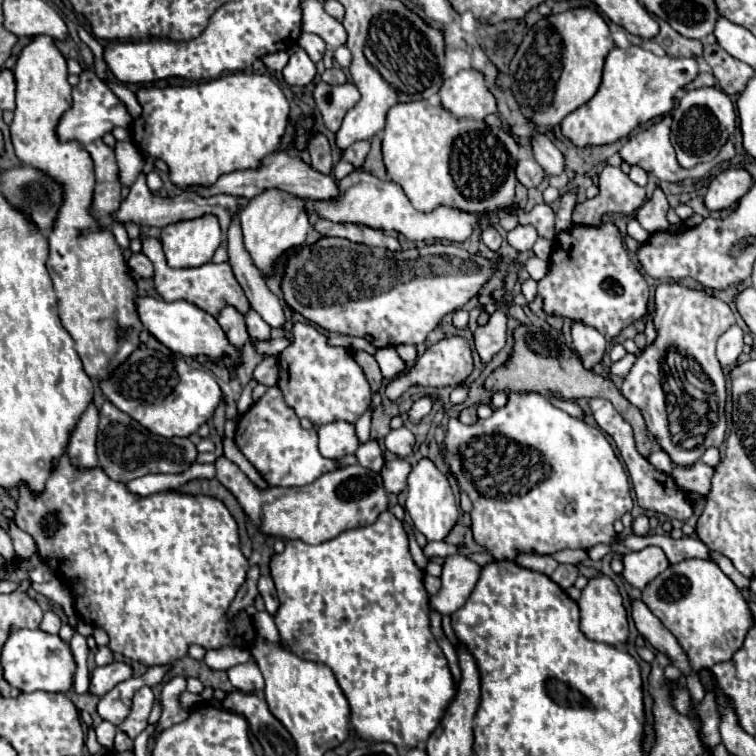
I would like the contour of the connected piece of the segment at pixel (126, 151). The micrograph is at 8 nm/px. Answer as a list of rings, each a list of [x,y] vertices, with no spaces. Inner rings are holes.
[[[117,142],[115,154],[119,166],[119,180],[123,186],[131,186],[143,168],[143,160],[133,142]]]

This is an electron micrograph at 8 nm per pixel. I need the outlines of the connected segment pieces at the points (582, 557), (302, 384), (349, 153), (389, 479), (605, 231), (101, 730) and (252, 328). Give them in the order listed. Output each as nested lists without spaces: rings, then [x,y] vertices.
[[[566,549],[564,551],[559,551],[551,555],[560,564],[573,564],[577,565],[580,562],[583,563],[588,558],[588,552],[582,549]]]
[[[293,322],[293,344],[289,344],[279,354],[277,386],[283,392],[285,404],[291,410],[295,410],[297,416],[309,418],[315,426],[329,424],[329,422],[339,422],[339,420],[355,424],[371,404],[369,382],[367,382],[361,366],[353,360],[351,352],[347,348],[343,348],[343,346],[331,346],[327,342],[327,336],[321,330],[317,330],[315,326],[307,324],[307,322]]]
[[[363,140],[363,142],[355,142],[355,144],[351,144],[347,150],[341,152],[341,160],[351,162],[355,168],[359,168],[359,166],[363,164],[367,152],[369,152],[369,142],[367,142],[367,140]]]
[[[395,458],[393,462],[385,462],[385,466],[381,470],[385,490],[393,492],[393,494],[403,492],[407,488],[407,478],[409,478],[411,468],[413,466],[403,458]]]
[[[613,224],[601,228],[571,226],[555,238],[549,272],[539,280],[539,296],[547,312],[583,320],[611,340],[625,326],[645,316],[649,288],[643,274],[629,260],[623,238]]]
[[[101,722],[99,726],[95,726],[95,734],[97,734],[97,742],[103,748],[113,748],[113,738],[115,738],[115,726],[111,722]]]
[[[253,308],[247,310],[245,320],[247,320],[249,336],[253,336],[257,340],[267,340],[271,336],[271,326],[267,326],[267,322],[263,322],[263,318],[259,318],[259,314]]]

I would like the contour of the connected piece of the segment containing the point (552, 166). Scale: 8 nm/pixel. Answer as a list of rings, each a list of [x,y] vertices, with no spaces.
[[[545,134],[533,136],[533,156],[549,176],[559,176],[565,170],[565,158]]]

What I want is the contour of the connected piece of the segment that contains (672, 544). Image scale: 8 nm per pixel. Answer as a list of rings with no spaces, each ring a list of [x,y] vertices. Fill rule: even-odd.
[[[631,534],[623,544],[629,542],[631,550],[643,550],[647,546],[659,546],[667,554],[670,564],[679,564],[681,560],[689,558],[709,558],[707,546],[698,538],[671,538],[669,534],[649,534],[649,536],[635,536]]]

